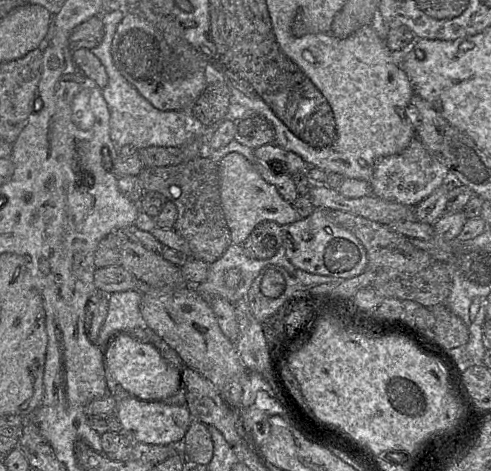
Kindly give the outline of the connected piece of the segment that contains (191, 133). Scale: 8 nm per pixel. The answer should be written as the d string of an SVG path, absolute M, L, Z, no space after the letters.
M112 11L101 14L101 20L104 25L104 37L101 44L91 50L103 65L108 76L108 82L102 89L102 95L110 114L110 138L116 149L126 145L133 146L137 150L147 147L182 149L194 139L195 135L200 135L206 126L195 120L189 111L160 111L155 109L117 70L111 55L111 43L117 26L123 19L125 12Z

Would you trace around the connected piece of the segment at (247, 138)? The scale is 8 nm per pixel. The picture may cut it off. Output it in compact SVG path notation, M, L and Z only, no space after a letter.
M252 110L234 120L234 140L241 145L255 149L274 142L275 131L272 124Z

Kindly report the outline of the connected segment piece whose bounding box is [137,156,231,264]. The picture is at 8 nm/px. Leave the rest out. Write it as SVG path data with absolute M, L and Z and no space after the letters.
M198 156L177 165L143 168L137 178L143 191L159 193L167 201L175 204L177 219L173 229L187 242L191 257L211 264L223 255L231 245L231 237L221 206L218 163L212 161L207 156Z

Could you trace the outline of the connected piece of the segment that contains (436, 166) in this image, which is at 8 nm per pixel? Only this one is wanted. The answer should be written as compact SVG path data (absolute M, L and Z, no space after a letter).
M415 137L401 153L379 160L370 180L372 194L405 206L415 207L444 184L449 171L440 158L432 155Z

